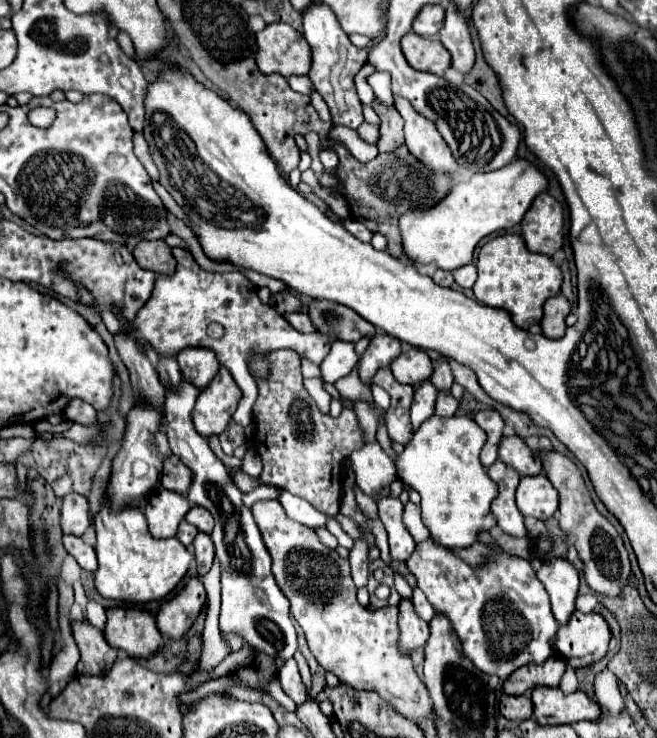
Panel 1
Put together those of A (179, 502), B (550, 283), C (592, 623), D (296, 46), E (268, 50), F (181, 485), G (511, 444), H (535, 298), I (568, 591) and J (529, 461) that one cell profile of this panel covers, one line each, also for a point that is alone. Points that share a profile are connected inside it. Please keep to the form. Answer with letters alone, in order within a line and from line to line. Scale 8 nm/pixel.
A
B H
C
D E
F
G J
I

